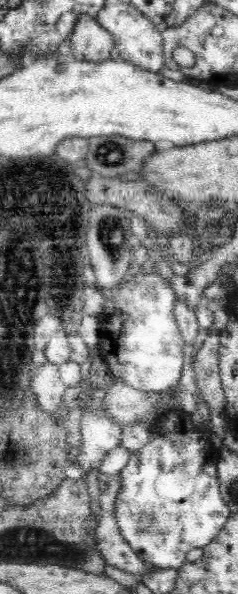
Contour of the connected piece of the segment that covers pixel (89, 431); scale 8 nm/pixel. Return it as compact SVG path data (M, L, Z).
M107 385L95 391L90 402L83 409L80 432L82 435L82 446L79 448L77 464L84 467L88 473L90 469L99 469L103 458L116 447L121 446L121 435L123 428L113 420L108 421L104 413L100 413L98 405L107 391Z

